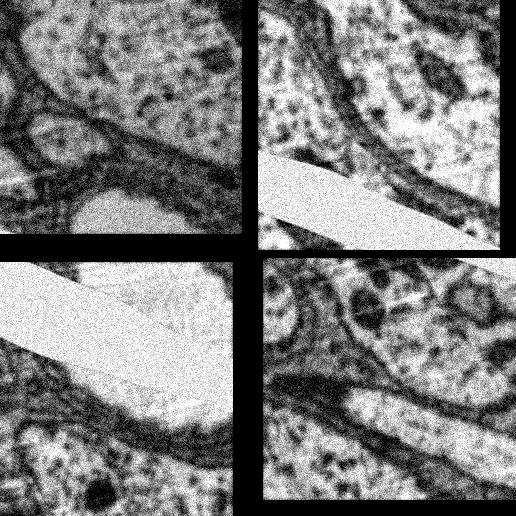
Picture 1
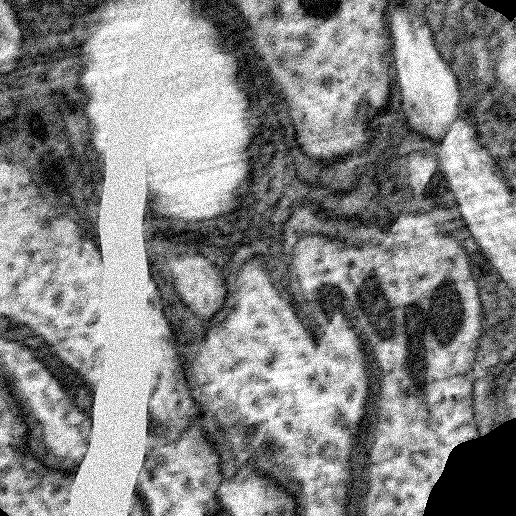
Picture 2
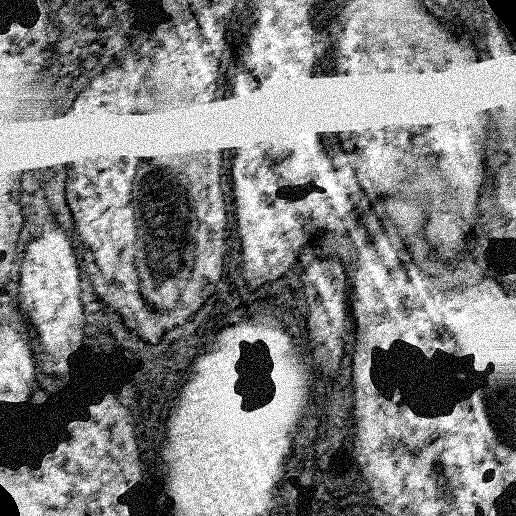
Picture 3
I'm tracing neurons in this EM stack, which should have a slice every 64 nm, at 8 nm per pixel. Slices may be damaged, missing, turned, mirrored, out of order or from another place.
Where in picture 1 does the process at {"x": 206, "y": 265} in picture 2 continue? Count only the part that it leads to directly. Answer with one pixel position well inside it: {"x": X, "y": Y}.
{"x": 62, "y": 142}

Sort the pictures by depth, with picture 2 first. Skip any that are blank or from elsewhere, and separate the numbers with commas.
2, 1, 3

